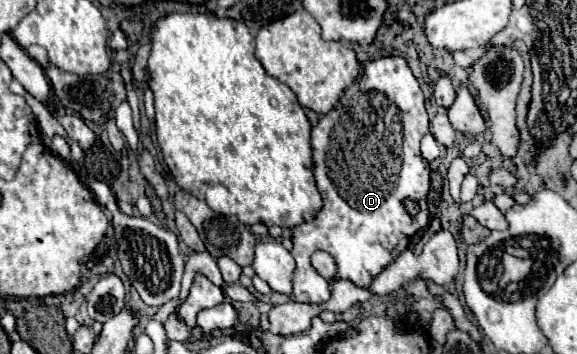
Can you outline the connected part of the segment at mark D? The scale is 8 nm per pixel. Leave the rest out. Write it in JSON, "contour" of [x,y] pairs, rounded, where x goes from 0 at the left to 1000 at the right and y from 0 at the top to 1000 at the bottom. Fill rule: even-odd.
{"contour":[[[655,164],[631,186],[627,215],[596,260],[589,288],[607,288],[607,311],[582,299],[562,322],[551,356],[541,362],[541,435],[544,435],[544,503],[551,542],[558,548],[558,593],[541,627],[506,644],[506,723],[513,763],[506,785],[506,847],[555,859],[572,842],[568,797],[541,757],[537,723],[548,706],[562,706],[579,723],[589,785],[610,785],[624,814],[638,814],[645,791],[707,701],[711,667],[742,633],[738,554],[745,531],[742,458],[728,441],[728,395],[742,379],[742,322],[735,305],[735,266],[724,226],[707,192],[700,164]],[[700,565],[724,571],[724,605],[707,605]]]}

